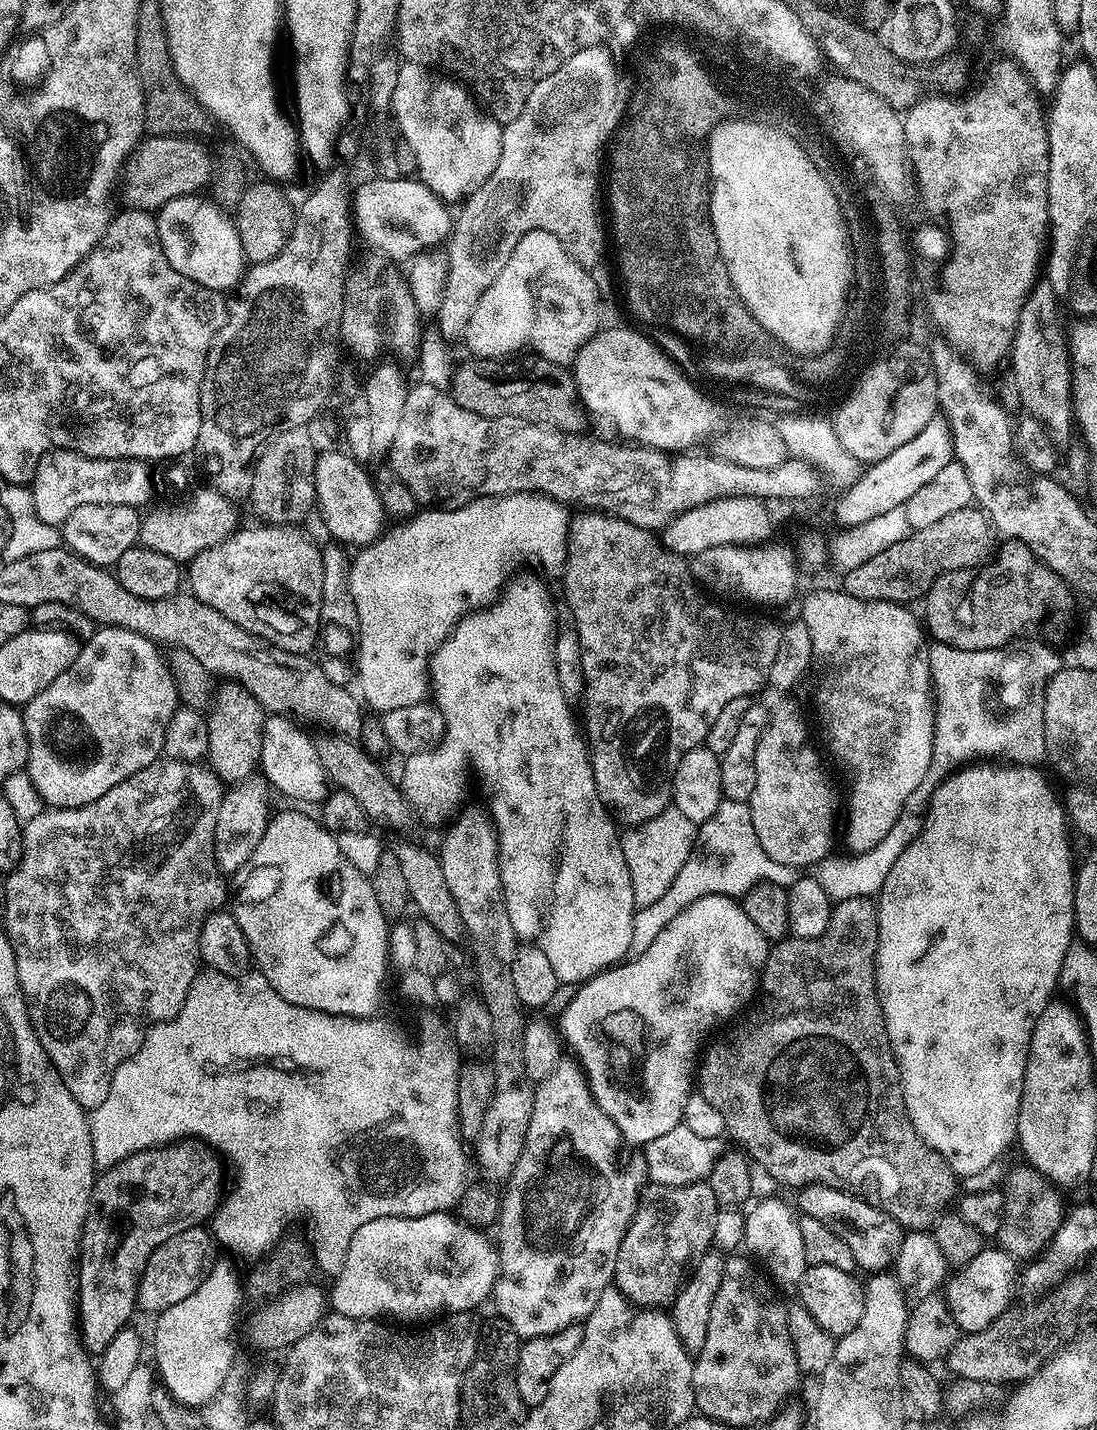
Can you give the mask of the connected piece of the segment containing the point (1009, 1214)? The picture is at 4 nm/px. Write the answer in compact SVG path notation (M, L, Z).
M1027 1175L1014 1177L1012 1185L1006 1188L1004 1221L998 1237L999 1247L1020 1262L1031 1261L1047 1247L1062 1219L1061 1193L1052 1189L1037 1175Z

